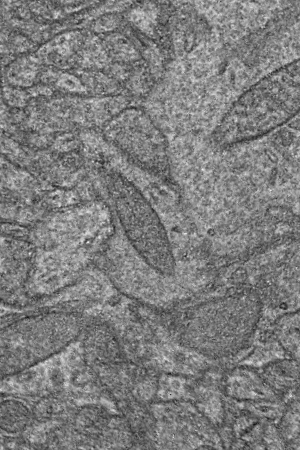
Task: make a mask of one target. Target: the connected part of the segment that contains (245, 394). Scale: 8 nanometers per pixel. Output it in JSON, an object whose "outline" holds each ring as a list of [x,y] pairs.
{"outline":[[[238,367],[225,373],[225,401],[276,401],[283,398],[282,394],[267,384],[260,371]]]}

